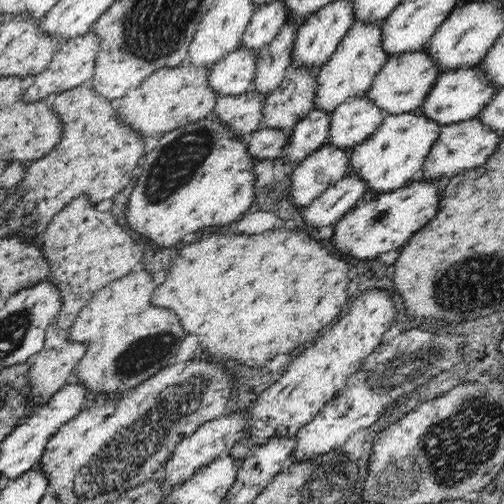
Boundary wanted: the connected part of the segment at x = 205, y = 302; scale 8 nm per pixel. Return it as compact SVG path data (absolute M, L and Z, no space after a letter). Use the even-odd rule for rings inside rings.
M274 228L274 230L266 230L260 234L236 234L236 232L214 232L208 234L204 238L200 238L198 242L188 244L186 248L180 250L174 266L170 268L170 274L166 278L166 282L162 286L157 286L150 299L154 305L160 304L164 308L172 308L180 320L184 322L184 326L190 332L200 334L200 342L202 346L210 352L210 356L224 356L224 358L236 358L240 362L252 362L250 367L263 366L267 360L274 358L278 354L290 353L302 344L310 342L314 336L320 334L324 327L329 326L330 322L342 312L342 308L348 302L348 286L350 286L350 264L338 256L334 250L330 250L322 240L314 238L308 230L292 230L292 228Z

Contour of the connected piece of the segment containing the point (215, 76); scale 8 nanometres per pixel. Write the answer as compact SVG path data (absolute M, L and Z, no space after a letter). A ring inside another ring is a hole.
M240 45L209 68L208 81L220 96L241 95L253 88L258 51Z

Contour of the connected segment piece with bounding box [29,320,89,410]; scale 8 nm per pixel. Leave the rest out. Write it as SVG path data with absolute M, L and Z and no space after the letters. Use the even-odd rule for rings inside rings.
M54 320L50 323L46 330L46 340L43 350L34 353L31 362L31 372L29 378L33 385L34 409L38 409L42 404L47 403L56 392L59 392L72 377L73 371L79 364L79 361L88 351L88 341L72 341L69 336L69 329L60 329L58 321Z

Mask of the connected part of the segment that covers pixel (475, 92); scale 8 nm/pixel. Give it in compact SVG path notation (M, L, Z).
M479 63L446 70L436 80L436 84L432 86L432 90L426 96L419 112L432 117L438 123L442 123L442 126L468 120L472 117L478 117L480 112L494 99L499 89L498 85L494 85L486 77L486 73L484 73L484 69L480 67Z

